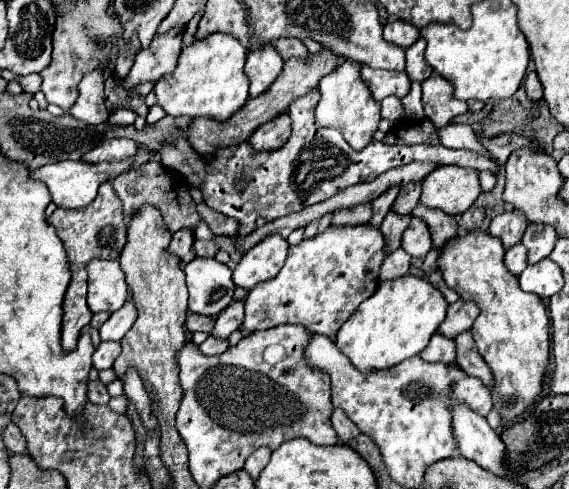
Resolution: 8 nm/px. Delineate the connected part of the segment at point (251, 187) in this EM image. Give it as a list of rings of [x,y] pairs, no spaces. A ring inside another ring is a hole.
[[[314,91],[312,95],[306,95],[304,99],[296,99],[296,103],[292,103],[292,107],[288,109],[288,115],[292,117],[292,137],[286,141],[284,147],[276,151],[256,153],[248,143],[216,151],[216,159],[210,163],[200,191],[204,195],[204,203],[210,209],[240,221],[238,235],[248,235],[252,229],[256,229],[258,217],[274,221],[278,217],[296,213],[306,205],[326,201],[346,187],[374,181],[388,169],[416,161],[472,167],[476,171],[498,173],[498,165],[494,163],[494,159],[468,149],[448,149],[444,145],[386,145],[380,141],[372,141],[358,153],[342,139],[340,131],[314,127],[314,109],[318,101],[320,93]],[[240,177],[248,179],[248,185],[242,193],[234,189],[234,183]]]

